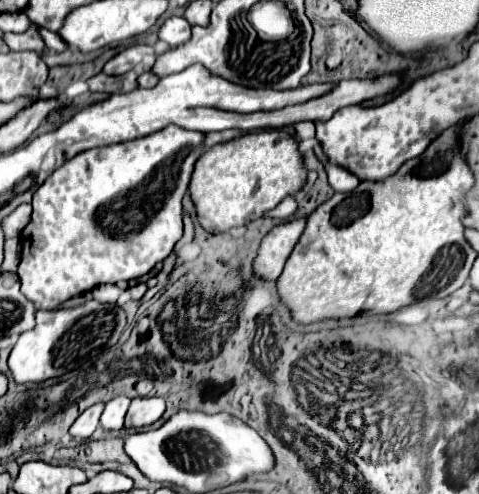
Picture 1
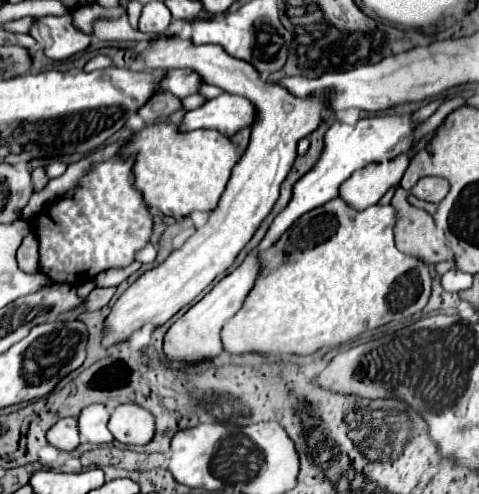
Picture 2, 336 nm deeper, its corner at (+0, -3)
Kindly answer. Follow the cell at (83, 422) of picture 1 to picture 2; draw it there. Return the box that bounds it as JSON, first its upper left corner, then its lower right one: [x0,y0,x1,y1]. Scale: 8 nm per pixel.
[47,418,81,452]

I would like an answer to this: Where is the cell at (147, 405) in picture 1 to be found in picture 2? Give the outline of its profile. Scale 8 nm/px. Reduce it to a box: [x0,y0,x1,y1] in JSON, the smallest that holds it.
[109,404,155,446]

